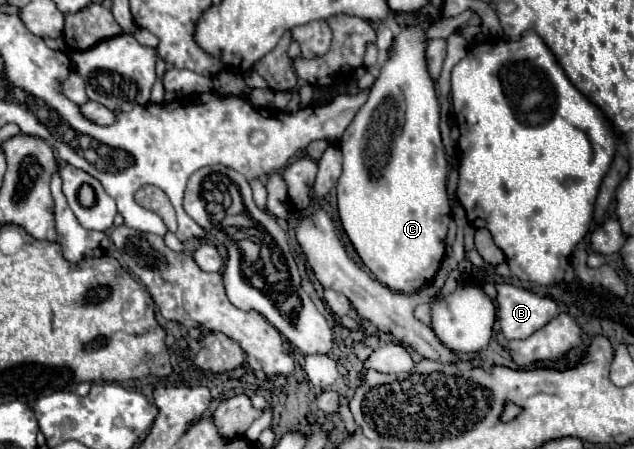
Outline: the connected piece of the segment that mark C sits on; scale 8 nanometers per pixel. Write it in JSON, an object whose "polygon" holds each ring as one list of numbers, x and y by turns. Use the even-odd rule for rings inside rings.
{"polygon":[[406,27,396,37,392,57,382,67,368,101,340,139,344,169,336,186,337,208,348,239,374,277,392,291,412,293,434,279,444,257,444,239,452,211,446,195,448,163,440,139,440,107,434,81,426,75,426,39,418,27]]}

